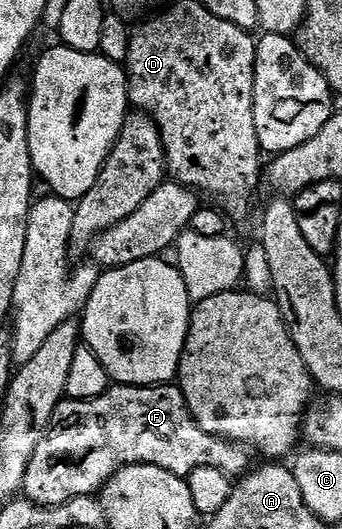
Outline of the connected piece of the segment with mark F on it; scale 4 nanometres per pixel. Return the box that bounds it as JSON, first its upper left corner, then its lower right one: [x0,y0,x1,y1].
[22,384,251,505]

